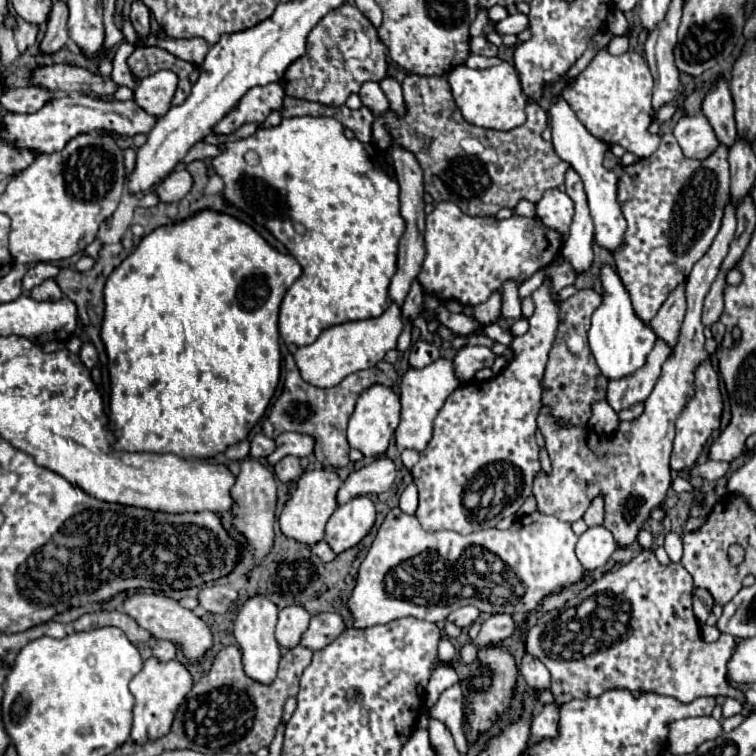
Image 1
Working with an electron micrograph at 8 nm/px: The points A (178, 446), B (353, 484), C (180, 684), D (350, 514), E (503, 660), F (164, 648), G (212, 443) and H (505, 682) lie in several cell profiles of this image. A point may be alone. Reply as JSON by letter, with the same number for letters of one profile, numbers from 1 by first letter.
{"A":1,"B":2,"C":3,"D":4,"E":5,"F":6,"G":1,"H":5}

